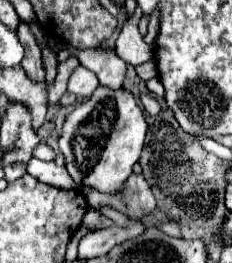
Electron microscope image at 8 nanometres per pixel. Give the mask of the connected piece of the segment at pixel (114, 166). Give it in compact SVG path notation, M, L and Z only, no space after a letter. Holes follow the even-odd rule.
M100 84L90 100L82 100L66 116L58 144L66 160L66 170L74 182L98 188L100 192L118 192L124 180L132 174L132 166L140 160L146 132L148 122L136 96L124 88L112 90ZM98 126L102 128L100 136ZM98 142L104 142L104 146L98 146Z

